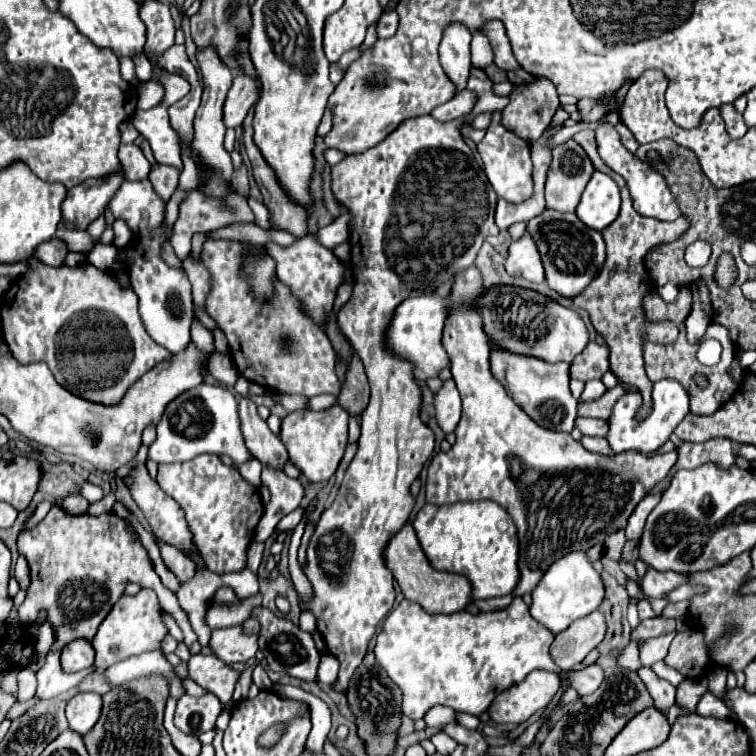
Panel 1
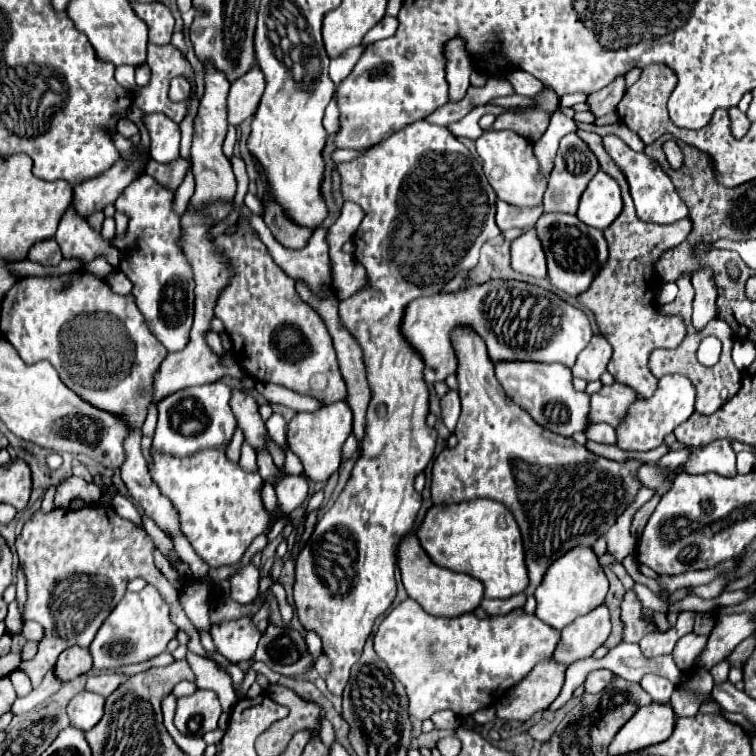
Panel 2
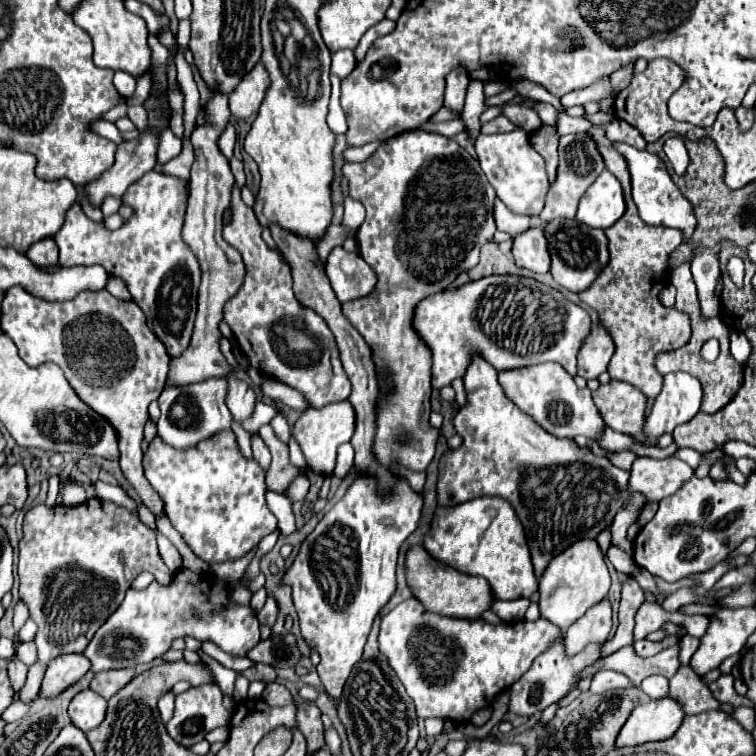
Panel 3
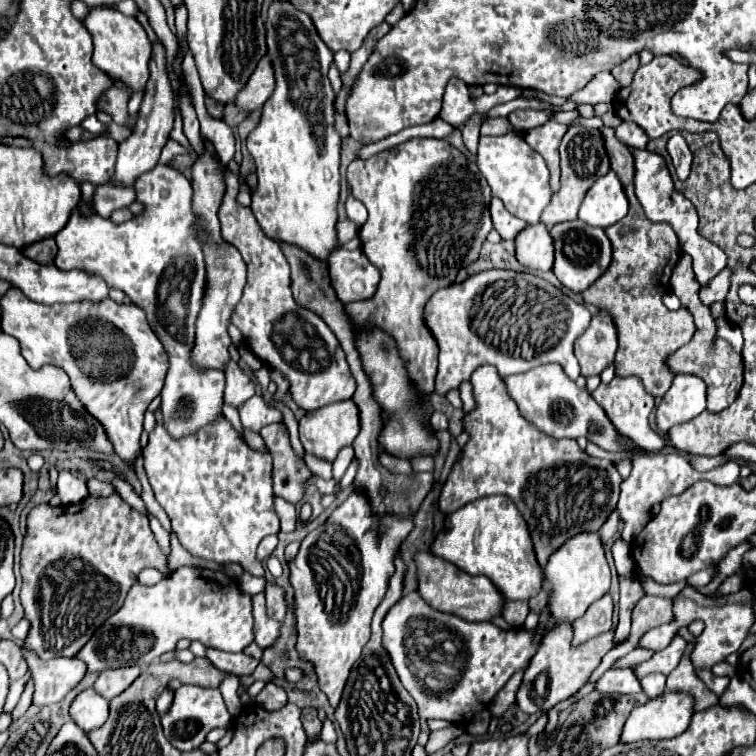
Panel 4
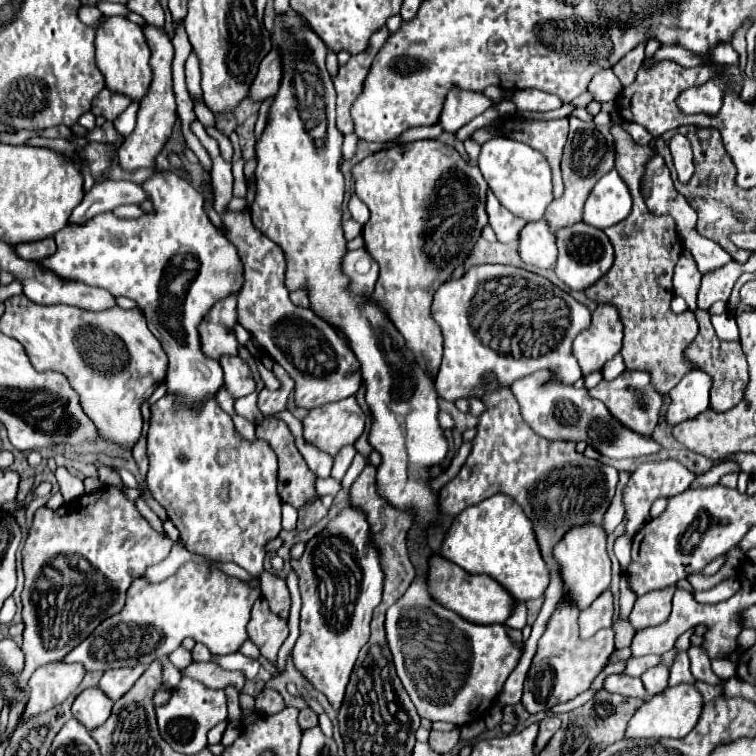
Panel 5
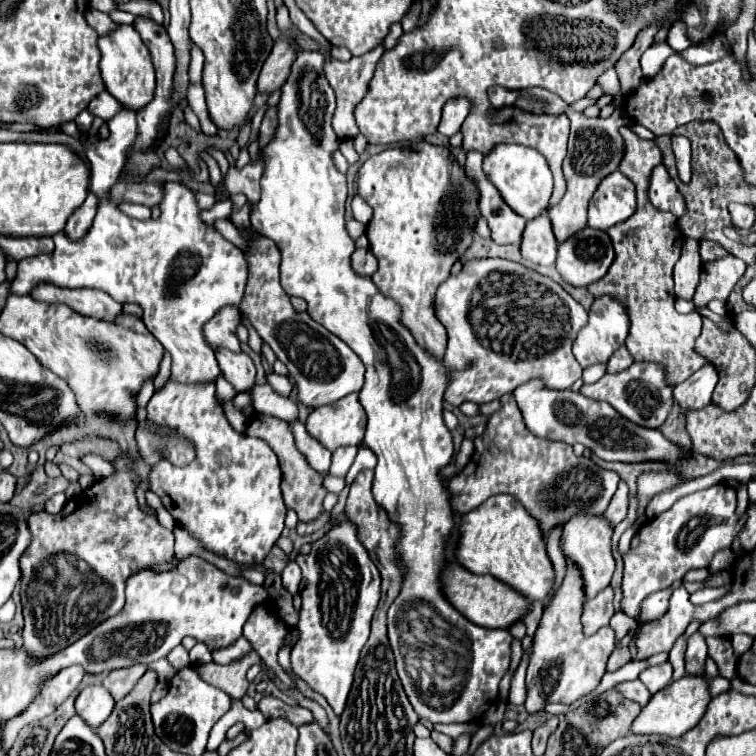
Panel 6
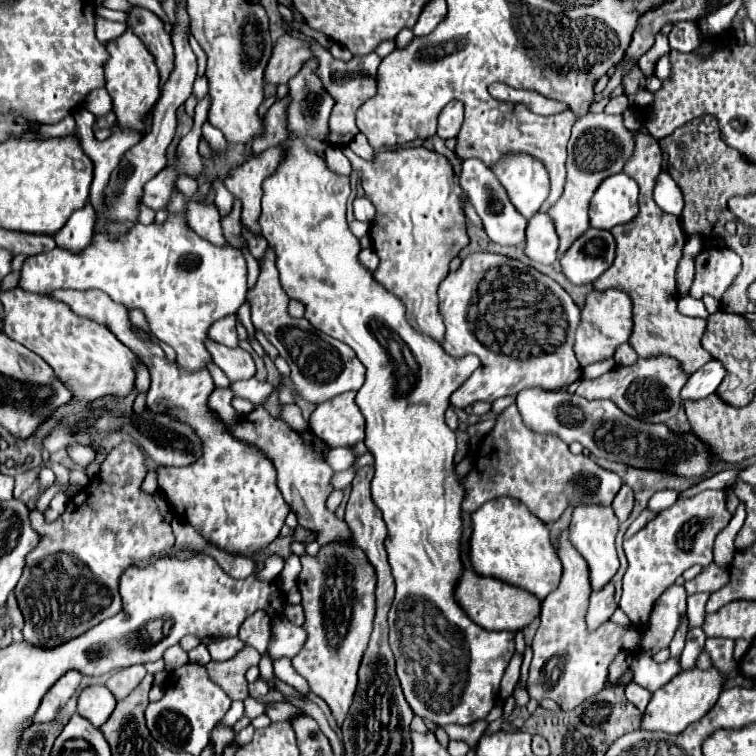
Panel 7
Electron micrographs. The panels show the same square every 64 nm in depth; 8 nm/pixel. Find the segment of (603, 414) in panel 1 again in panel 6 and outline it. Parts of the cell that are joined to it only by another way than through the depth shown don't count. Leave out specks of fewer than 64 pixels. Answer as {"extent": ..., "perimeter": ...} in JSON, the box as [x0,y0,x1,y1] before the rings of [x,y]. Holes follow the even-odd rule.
{"extent":[580,362,674,428],"perimeter":[[[634,362],[630,368],[626,368],[618,374],[604,374],[598,382],[584,384],[580,388],[580,394],[584,394],[586,398],[610,402],[622,416],[626,416],[634,424],[640,424],[646,428],[658,428],[664,424],[664,420],[672,412],[672,406],[674,406],[672,388],[674,388],[674,384],[668,382],[666,372],[660,364]]]}

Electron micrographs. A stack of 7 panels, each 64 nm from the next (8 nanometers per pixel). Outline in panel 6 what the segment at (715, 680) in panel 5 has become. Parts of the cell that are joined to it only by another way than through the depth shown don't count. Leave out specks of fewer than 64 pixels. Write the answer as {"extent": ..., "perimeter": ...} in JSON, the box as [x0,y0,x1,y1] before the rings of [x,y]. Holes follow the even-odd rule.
{"extent":[684,632,708,674],"perimeter":[[[694,632],[688,638],[688,648],[684,654],[684,662],[686,662],[686,672],[688,674],[704,674],[704,660],[706,660],[708,652],[706,652],[706,642],[704,636],[700,632]]]}

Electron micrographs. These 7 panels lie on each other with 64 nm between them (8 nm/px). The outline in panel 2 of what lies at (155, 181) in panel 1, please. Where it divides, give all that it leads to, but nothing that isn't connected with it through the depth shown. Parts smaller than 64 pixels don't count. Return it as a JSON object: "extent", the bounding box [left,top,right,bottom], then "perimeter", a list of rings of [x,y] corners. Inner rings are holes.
{"extent":[145,156,190,190],"perimeter":[[[180,156],[178,160],[168,162],[168,164],[160,164],[155,160],[150,160],[145,168],[145,173],[154,176],[158,182],[166,184],[168,188],[176,190],[182,184],[188,168],[190,168],[190,160]]]}

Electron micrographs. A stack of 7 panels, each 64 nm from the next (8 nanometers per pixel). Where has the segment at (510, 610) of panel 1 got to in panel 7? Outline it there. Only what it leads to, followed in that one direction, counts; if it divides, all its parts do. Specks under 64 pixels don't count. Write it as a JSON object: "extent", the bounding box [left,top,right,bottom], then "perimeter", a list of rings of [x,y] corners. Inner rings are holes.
{"extent":[260,60,514,726],"perimeter":[[[310,60],[306,62],[306,66],[288,82],[290,86],[290,96],[292,96],[292,102],[288,106],[288,122],[290,122],[290,130],[292,130],[292,138],[288,142],[284,142],[284,160],[280,162],[278,170],[266,178],[264,182],[264,198],[262,198],[262,216],[260,216],[260,228],[262,228],[262,236],[268,240],[270,248],[274,250],[276,254],[276,268],[280,272],[280,284],[284,288],[284,292],[302,302],[304,308],[306,308],[306,314],[304,318],[308,318],[308,322],[320,330],[320,332],[326,332],[328,336],[348,344],[356,356],[360,358],[360,362],[366,366],[366,382],[364,386],[356,392],[356,404],[358,408],[362,410],[364,418],[366,418],[366,446],[368,450],[372,452],[374,456],[374,466],[376,466],[376,474],[374,474],[374,480],[372,480],[372,498],[374,498],[374,504],[382,510],[384,514],[384,522],[388,526],[388,538],[386,538],[386,552],[388,552],[388,564],[392,568],[392,576],[394,576],[394,584],[396,584],[396,596],[394,596],[394,602],[392,602],[392,608],[390,608],[390,614],[388,614],[388,624],[390,624],[390,648],[394,652],[394,658],[396,658],[396,674],[400,678],[400,684],[402,684],[402,690],[404,690],[404,696],[406,696],[406,702],[410,704],[412,712],[422,716],[422,718],[428,718],[430,722],[438,724],[438,726],[446,726],[446,724],[460,724],[460,726],[466,726],[466,724],[472,724],[476,720],[484,720],[488,716],[488,712],[492,710],[494,706],[494,698],[498,694],[498,688],[500,688],[500,680],[504,676],[504,670],[514,654],[514,636],[512,632],[490,632],[490,630],[484,630],[482,626],[474,624],[468,614],[460,608],[460,604],[456,602],[454,598],[454,590],[458,586],[458,580],[462,576],[462,532],[464,532],[464,526],[462,526],[462,498],[464,498],[464,486],[462,486],[462,478],[456,474],[456,468],[454,468],[454,452],[456,452],[456,434],[446,426],[444,422],[444,412],[446,408],[450,406],[450,394],[480,366],[480,360],[478,356],[462,356],[462,358],[454,358],[454,356],[446,356],[444,348],[440,344],[436,344],[430,336],[424,336],[422,332],[414,330],[408,320],[406,320],[406,308],[402,304],[402,300],[398,300],[392,292],[388,292],[382,284],[378,284],[372,276],[372,272],[360,264],[358,260],[358,254],[360,254],[360,242],[358,238],[350,232],[348,228],[348,222],[346,222],[346,200],[348,200],[348,194],[351,193],[350,188],[350,176],[340,176],[332,170],[328,170],[324,158],[318,156],[318,150],[324,150],[326,148],[326,134],[328,134],[328,116],[330,116],[330,110],[334,106],[334,100],[328,92],[324,92],[322,88],[322,82],[320,78],[316,76],[316,66],[318,66],[318,60]]]}

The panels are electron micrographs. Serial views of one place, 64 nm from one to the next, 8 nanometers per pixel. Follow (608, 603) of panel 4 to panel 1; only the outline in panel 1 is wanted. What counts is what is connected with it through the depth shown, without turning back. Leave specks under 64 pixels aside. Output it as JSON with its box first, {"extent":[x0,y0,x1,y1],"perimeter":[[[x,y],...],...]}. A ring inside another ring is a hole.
{"extent":[550,610,606,670],"perimeter":[[[600,610],[572,622],[570,628],[560,632],[550,648],[552,660],[560,670],[568,670],[582,662],[606,636],[606,620]]]}

